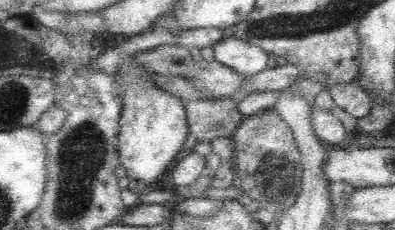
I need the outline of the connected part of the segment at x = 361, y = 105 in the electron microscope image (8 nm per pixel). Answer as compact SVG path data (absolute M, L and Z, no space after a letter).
M356 82L336 84L329 88L334 104L350 113L356 120L372 111L372 95Z

